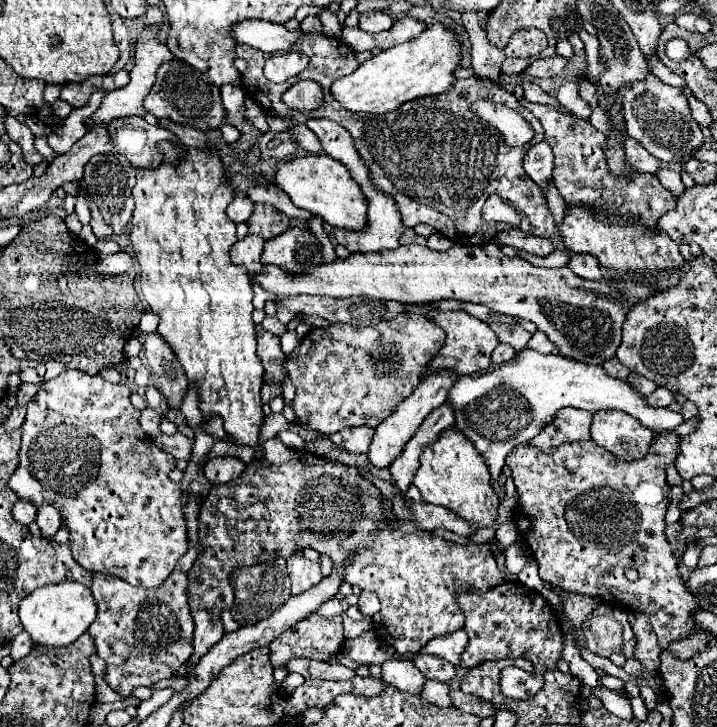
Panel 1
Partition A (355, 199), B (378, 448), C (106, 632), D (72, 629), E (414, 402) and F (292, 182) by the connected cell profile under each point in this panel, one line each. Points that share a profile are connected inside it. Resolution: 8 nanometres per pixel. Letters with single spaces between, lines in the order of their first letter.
A F
B E
C
D

